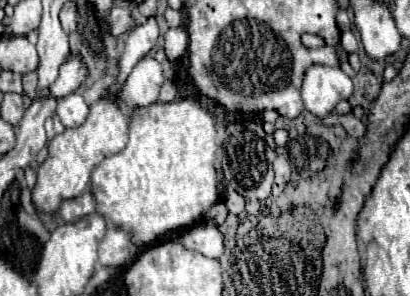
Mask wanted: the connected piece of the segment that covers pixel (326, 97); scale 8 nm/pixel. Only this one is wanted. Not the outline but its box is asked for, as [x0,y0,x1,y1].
[301,64,353,118]

